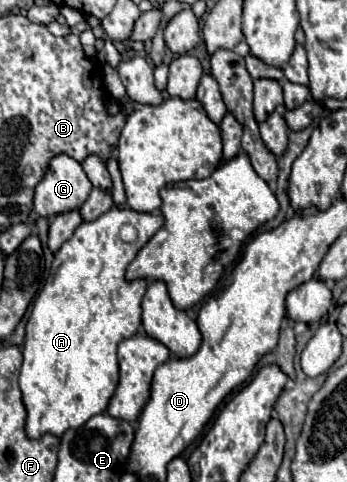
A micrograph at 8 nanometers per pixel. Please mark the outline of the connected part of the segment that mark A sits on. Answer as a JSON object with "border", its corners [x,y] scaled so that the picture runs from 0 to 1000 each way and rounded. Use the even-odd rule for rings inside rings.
{"border":[[[323,429],[311,442],[265,463],[236,463],[213,488],[156,529],[144,575],[127,587],[92,649],[75,670],[75,703],[63,724],[63,766],[52,799],[63,811],[63,836],[75,844],[75,902],[110,911],[133,898],[173,907],[202,886],[231,886],[248,869],[300,857],[317,820],[340,799],[340,712],[375,703],[403,683],[403,629],[421,608],[421,583],[363,583],[357,566],[369,546],[392,533],[398,517],[473,467],[467,446],[398,442],[380,434]]]}

